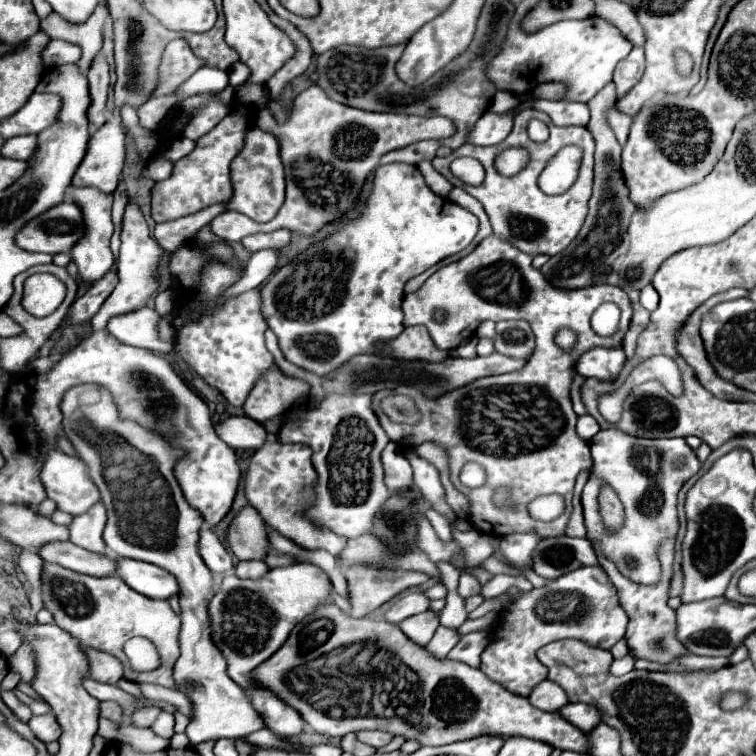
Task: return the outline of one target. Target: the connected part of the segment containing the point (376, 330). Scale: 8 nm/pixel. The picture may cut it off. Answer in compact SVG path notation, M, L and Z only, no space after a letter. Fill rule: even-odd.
M390 163L390 165L380 165L376 169L376 177L374 177L374 191L372 195L368 197L368 205L366 205L366 211L362 213L362 217L358 217L356 221L350 221L346 227L342 227L342 231L334 233L332 237L324 239L322 243L316 243L312 245L310 249L306 249L302 255L298 255L292 263L284 265L282 269L278 269L268 281L266 285L262 285L262 311L264 311L264 319L268 321L270 329L276 333L278 337L278 343L280 343L280 349L284 353L284 357L290 361L290 363L298 363L300 367L312 371L312 373L318 373L318 375L326 375L330 373L332 369L338 369L342 363L350 361L354 355L361 353L373 354L376 353L376 345L382 341L384 345L392 339L396 339L404 325L402 325L402 319L404 319L404 313L402 313L402 297L404 297L404 285L408 279L424 273L428 267L436 265L438 261L450 257L450 255L456 255L460 253L476 235L478 231L478 217L468 213L466 209L458 207L458 205L452 205L448 199L442 199L438 195L434 195L430 191L430 187L426 187L426 181L422 177L422 173L414 167L414 165L408 165L408 163Z

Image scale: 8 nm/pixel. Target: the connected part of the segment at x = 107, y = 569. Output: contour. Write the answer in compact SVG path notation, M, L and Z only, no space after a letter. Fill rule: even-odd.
M70 541L48 543L38 553L48 563L58 563L62 567L68 567L84 575L96 575L96 577L116 575L116 559L108 555L100 557L100 553L88 553L86 549L80 549Z

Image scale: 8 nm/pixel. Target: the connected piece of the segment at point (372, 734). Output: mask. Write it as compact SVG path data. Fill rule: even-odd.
M374 729L374 731L358 731L358 733L356 733L356 739L362 741L362 743L366 743L366 741L384 741L384 743L366 743L366 745L372 745L372 747L378 749L378 747L388 745L388 743L392 741L392 735L386 733L386 731Z

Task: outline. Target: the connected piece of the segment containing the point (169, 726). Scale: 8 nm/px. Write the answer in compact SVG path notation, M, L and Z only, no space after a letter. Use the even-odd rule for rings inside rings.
M162 711L160 717L156 719L156 723L152 725L152 731L164 739L170 739L174 735L174 715Z

